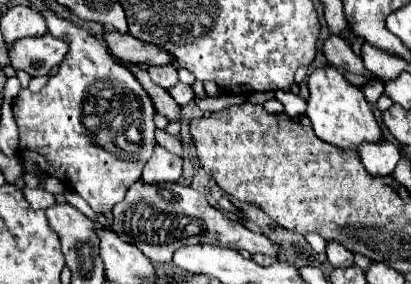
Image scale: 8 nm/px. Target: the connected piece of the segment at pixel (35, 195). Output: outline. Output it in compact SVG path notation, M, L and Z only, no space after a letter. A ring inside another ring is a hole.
M35 186L35 188L23 188L23 194L25 194L25 200L33 206L33 208L37 208L37 210L45 210L45 208L49 208L51 204L55 204L55 198L53 198L53 194L49 194L47 190L43 190L43 188L39 188L39 186Z

